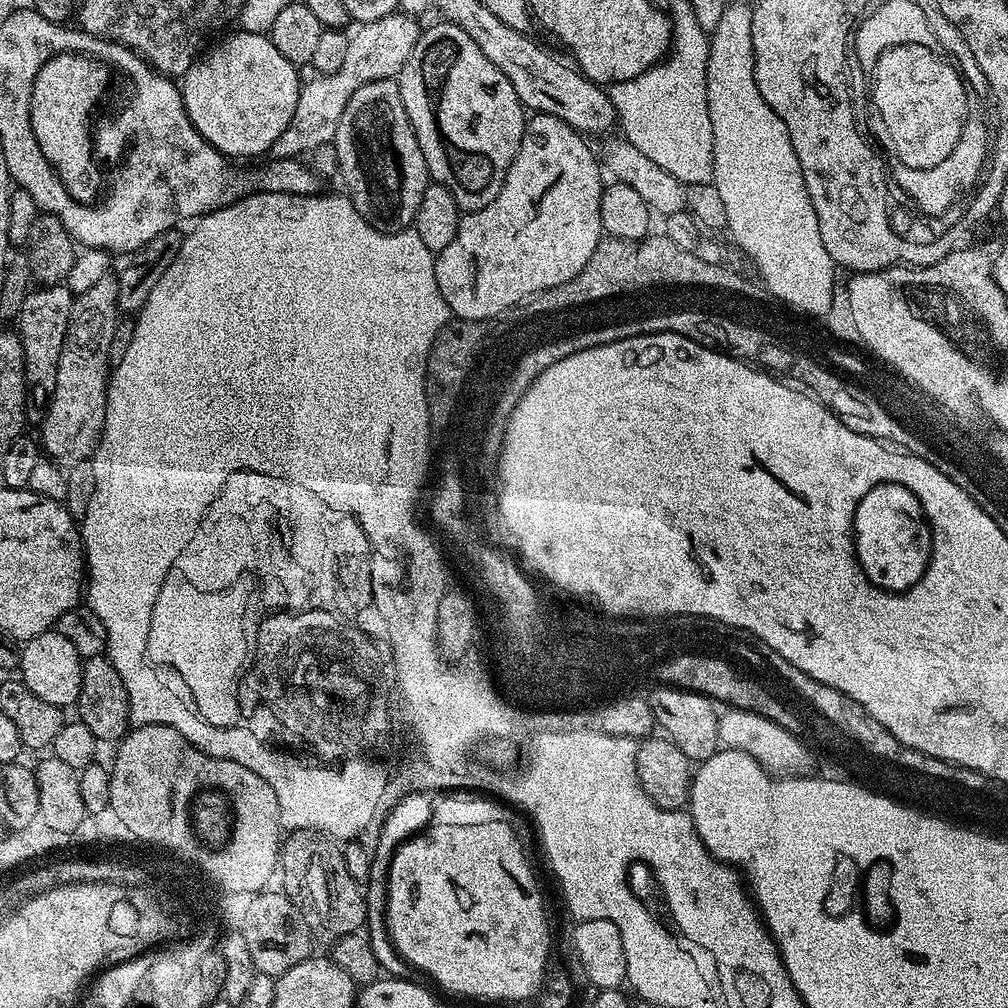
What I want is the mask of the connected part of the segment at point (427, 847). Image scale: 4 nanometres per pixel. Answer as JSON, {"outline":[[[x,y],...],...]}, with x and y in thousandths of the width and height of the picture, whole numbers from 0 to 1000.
{"outline":[[[478,814],[476,816],[467,815],[451,815],[440,816],[435,819],[426,820],[424,823],[418,824],[416,827],[409,829],[408,832],[401,834],[390,847],[389,857],[385,860],[385,927],[389,930],[389,936],[392,937],[394,944],[405,953],[410,961],[418,960],[423,967],[429,972],[434,972],[438,979],[444,984],[453,984],[456,988],[477,988],[480,992],[524,992],[536,983],[536,979],[540,976],[540,968],[544,965],[546,953],[544,953],[544,913],[540,910],[540,893],[536,890],[536,881],[532,878],[532,869],[528,866],[528,861],[524,858],[524,853],[520,850],[520,841],[516,838],[514,830],[508,826],[507,816],[498,814]]]}

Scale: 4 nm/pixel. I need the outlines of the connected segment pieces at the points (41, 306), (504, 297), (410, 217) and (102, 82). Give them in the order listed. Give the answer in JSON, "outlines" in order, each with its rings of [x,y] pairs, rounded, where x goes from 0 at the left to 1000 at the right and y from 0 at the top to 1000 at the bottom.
{"outlines":[[[[66,281],[36,284],[28,290],[20,310],[14,314],[14,325],[19,329],[22,339],[26,383],[24,412],[29,418],[44,416],[48,398],[54,391],[54,379],[58,379],[58,355],[62,355],[62,339],[67,329],[72,297],[73,292],[67,287]]],[[[534,111],[523,116],[516,148],[498,188],[481,206],[460,210],[450,240],[433,254],[435,288],[438,288],[444,309],[452,317],[499,314],[525,295],[565,280],[585,260],[585,252],[589,252],[597,237],[594,200],[601,183],[595,180],[596,160],[582,141],[570,127],[546,113]]],[[[392,78],[372,79],[351,89],[343,101],[343,109],[339,109],[339,117],[335,117],[331,142],[335,175],[345,186],[343,193],[351,208],[355,208],[355,212],[359,212],[359,216],[377,230],[395,231],[398,226],[406,225],[412,219],[415,200],[419,200],[419,192],[423,192],[427,176],[423,157],[419,157],[415,137],[407,125],[403,105],[399,105],[396,82]]],[[[63,53],[47,60],[32,82],[31,128],[35,140],[65,189],[79,202],[92,201],[101,188],[93,156],[91,113],[107,85],[107,74],[109,69],[102,61]]]]}

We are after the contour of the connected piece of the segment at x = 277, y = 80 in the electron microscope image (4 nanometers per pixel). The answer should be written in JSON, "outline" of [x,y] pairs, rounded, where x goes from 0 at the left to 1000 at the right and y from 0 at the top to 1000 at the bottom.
{"outline":[[[234,30],[231,36],[218,40],[210,49],[199,51],[190,61],[188,69],[181,76],[183,108],[188,121],[215,147],[221,155],[258,155],[267,150],[276,133],[288,125],[288,117],[292,117],[292,105],[296,105],[296,93],[300,86],[300,78],[295,64],[280,58],[276,46],[272,46],[269,35]]]}

